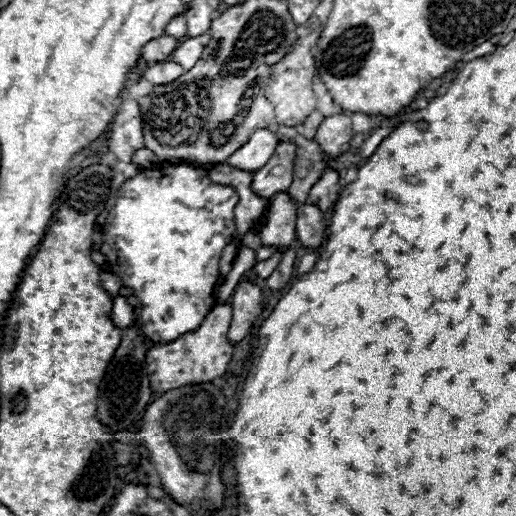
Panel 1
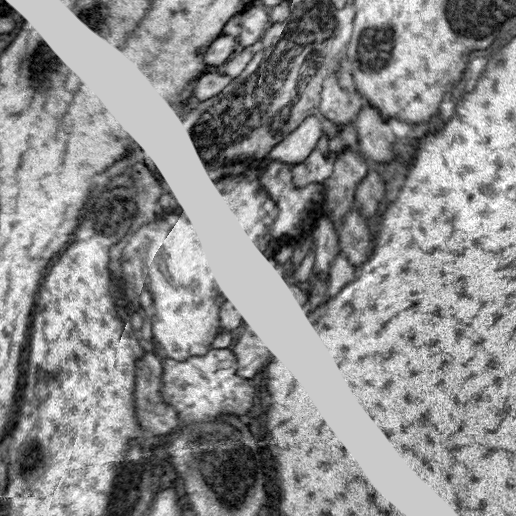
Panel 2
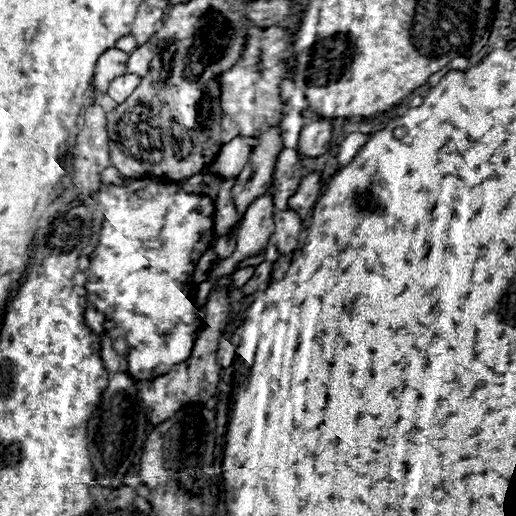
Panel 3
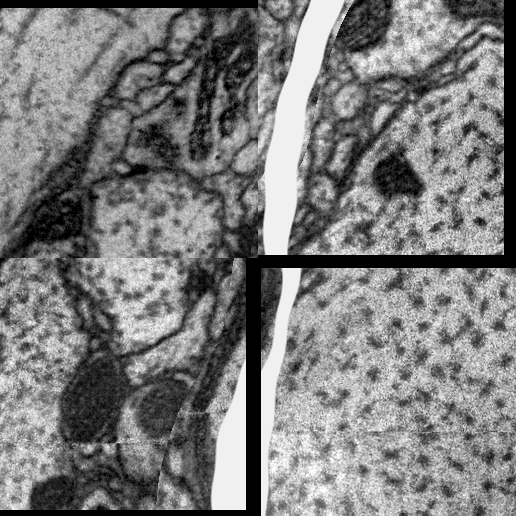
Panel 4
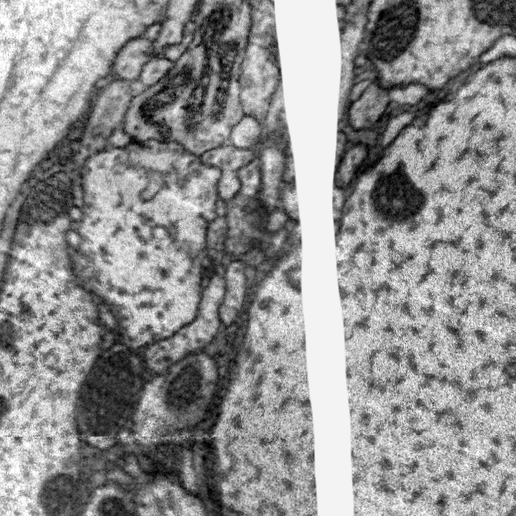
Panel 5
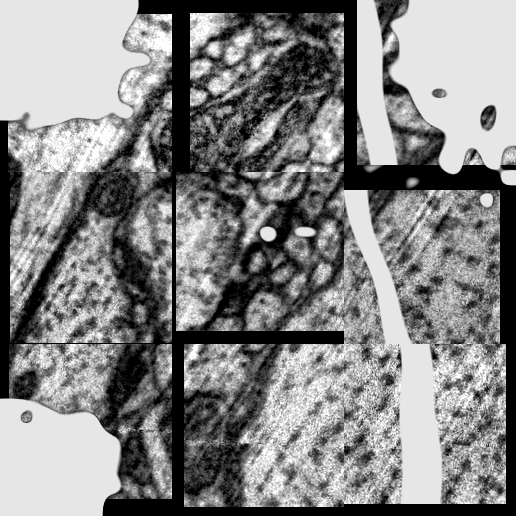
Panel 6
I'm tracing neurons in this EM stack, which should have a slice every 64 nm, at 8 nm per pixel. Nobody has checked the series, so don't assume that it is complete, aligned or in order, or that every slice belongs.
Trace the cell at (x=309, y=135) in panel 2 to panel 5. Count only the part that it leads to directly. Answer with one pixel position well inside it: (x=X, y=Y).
(x=248, y=133)

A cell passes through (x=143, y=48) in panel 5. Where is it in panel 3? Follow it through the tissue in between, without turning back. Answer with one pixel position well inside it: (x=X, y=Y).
(x=115, y=62)

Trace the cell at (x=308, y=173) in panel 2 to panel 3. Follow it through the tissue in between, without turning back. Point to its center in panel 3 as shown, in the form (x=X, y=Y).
(x=255, y=179)

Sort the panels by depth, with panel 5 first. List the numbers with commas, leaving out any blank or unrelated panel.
5, 4, 3, 1, 6, 2

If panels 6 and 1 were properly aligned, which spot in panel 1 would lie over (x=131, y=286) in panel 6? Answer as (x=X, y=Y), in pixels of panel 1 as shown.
(x=113, y=279)

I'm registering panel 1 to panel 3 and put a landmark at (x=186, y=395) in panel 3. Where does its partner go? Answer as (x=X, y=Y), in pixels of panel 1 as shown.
(x=196, y=362)

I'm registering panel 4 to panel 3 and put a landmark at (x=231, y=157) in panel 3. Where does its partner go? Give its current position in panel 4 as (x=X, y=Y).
(x=243, y=164)

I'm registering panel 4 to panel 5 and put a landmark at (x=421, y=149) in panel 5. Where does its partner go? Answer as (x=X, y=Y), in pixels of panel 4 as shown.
(x=417, y=132)

